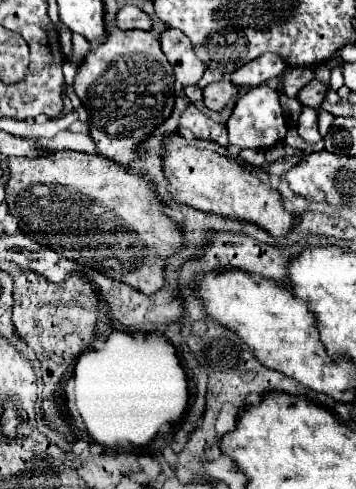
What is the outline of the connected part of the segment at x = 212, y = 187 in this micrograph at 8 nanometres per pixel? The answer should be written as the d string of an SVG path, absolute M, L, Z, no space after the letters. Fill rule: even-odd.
M179 134L167 138L165 160L165 178L169 180L169 192L175 202L197 208L201 212L219 214L225 218L235 218L243 222L257 224L267 230L271 236L287 236L295 224L295 216L291 216L281 200L281 194L271 188L269 174L263 168L251 170L251 166L237 162L227 148L215 142L203 140L187 140Z

